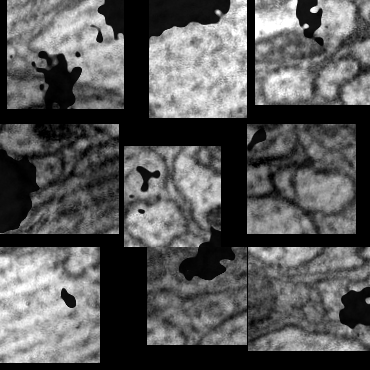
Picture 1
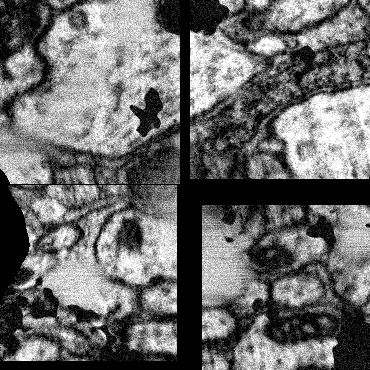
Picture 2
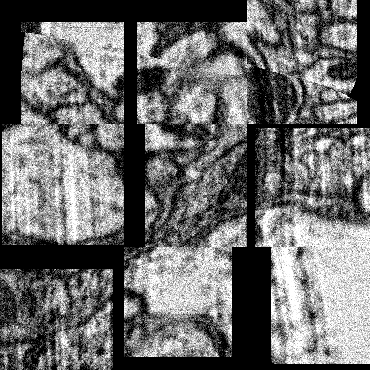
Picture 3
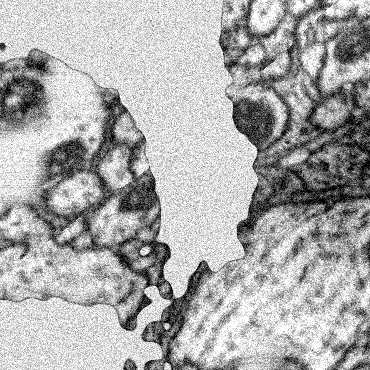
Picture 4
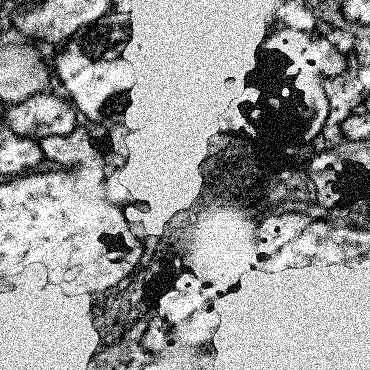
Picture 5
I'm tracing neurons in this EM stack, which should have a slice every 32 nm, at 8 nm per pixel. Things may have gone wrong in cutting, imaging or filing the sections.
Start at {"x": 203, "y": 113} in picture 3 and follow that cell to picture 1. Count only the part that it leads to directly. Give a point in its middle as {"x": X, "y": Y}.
{"x": 336, "y": 74}

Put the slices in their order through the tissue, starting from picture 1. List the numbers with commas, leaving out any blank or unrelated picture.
1, 2, 4, 5, 3

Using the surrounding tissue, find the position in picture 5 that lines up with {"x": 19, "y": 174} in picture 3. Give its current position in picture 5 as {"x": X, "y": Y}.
{"x": 28, "y": 232}

